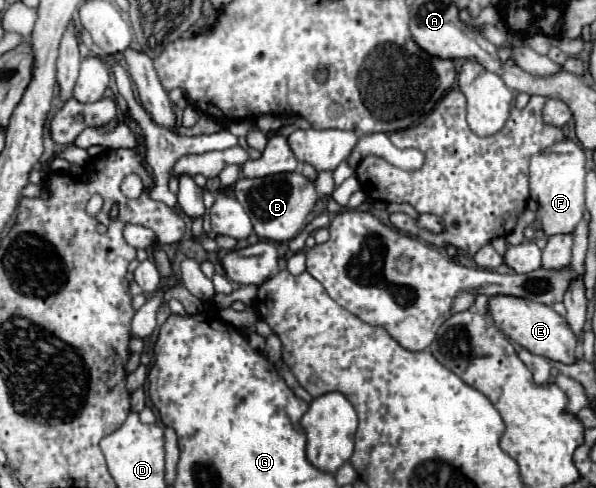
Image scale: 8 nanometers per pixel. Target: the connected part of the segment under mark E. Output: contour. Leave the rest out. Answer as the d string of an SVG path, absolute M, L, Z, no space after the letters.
M494 295L488 299L488 315L494 321L494 325L514 343L522 345L534 355L548 357L552 361L560 363L574 363L576 355L576 335L570 331L566 325L566 319L560 317L552 307L536 303L536 301L526 301L522 297L514 295Z

